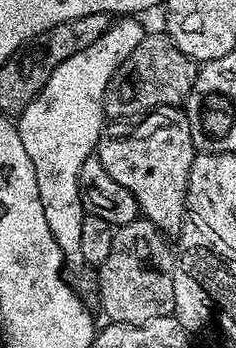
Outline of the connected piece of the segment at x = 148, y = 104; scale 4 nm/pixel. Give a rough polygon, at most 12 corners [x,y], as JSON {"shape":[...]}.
{"shape":[[147,34],[112,74],[105,115],[185,105],[199,65]]}

